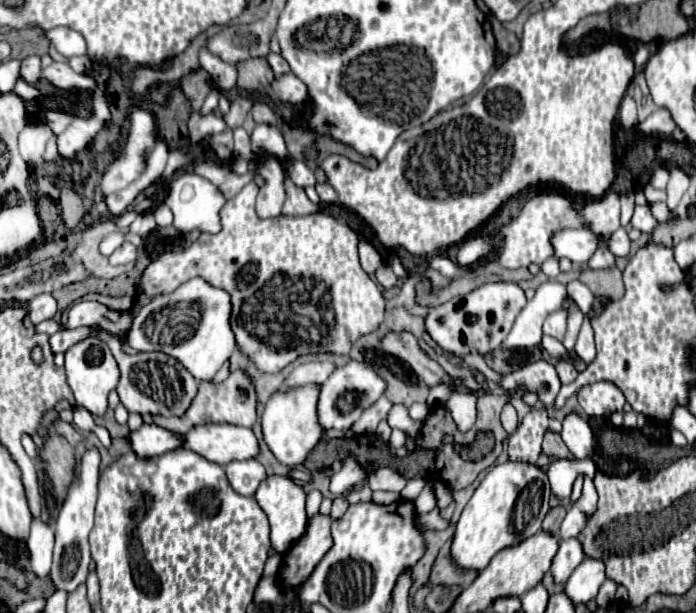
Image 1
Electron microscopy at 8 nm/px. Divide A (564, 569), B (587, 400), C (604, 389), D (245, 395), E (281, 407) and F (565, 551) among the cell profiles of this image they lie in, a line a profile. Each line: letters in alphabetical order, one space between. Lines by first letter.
A F
B C
D
E

